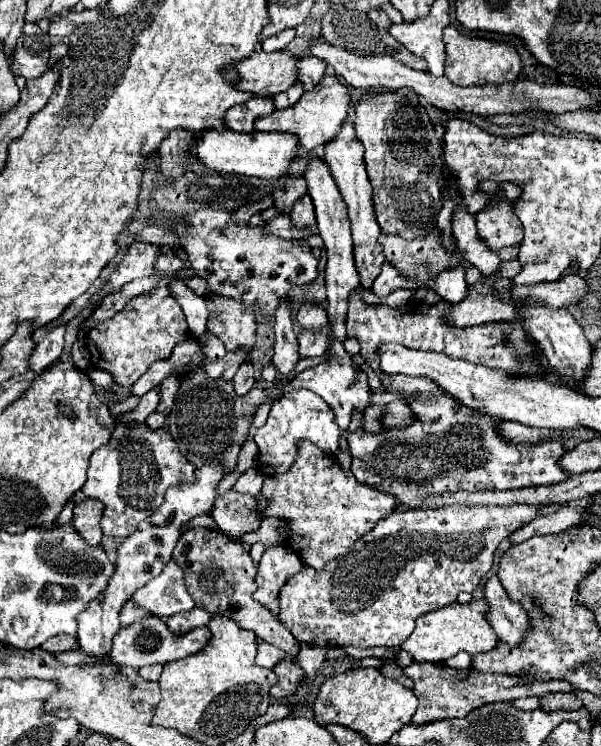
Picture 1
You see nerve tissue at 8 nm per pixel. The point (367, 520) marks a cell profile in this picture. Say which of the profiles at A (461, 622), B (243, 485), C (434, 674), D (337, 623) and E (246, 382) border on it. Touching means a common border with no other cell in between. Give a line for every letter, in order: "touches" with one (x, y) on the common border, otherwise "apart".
A: apart
B: touches (263, 484)
C: apart
D: touches (352, 545)
E: apart

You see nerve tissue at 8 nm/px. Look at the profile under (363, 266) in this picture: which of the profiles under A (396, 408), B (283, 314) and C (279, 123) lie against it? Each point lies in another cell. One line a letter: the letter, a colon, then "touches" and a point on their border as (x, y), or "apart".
A: apart
B: apart
C: touches (337, 132)

